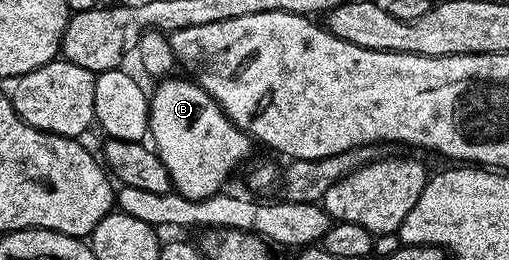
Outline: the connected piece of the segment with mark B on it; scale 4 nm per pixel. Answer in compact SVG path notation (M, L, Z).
M172 75L160 80L155 90L150 90L149 141L161 163L165 163L165 171L169 171L174 192L191 200L205 200L224 188L223 184L230 179L231 172L250 155L253 141L234 125L221 106L201 86L195 84L194 80L186 80L182 81L179 75Z

